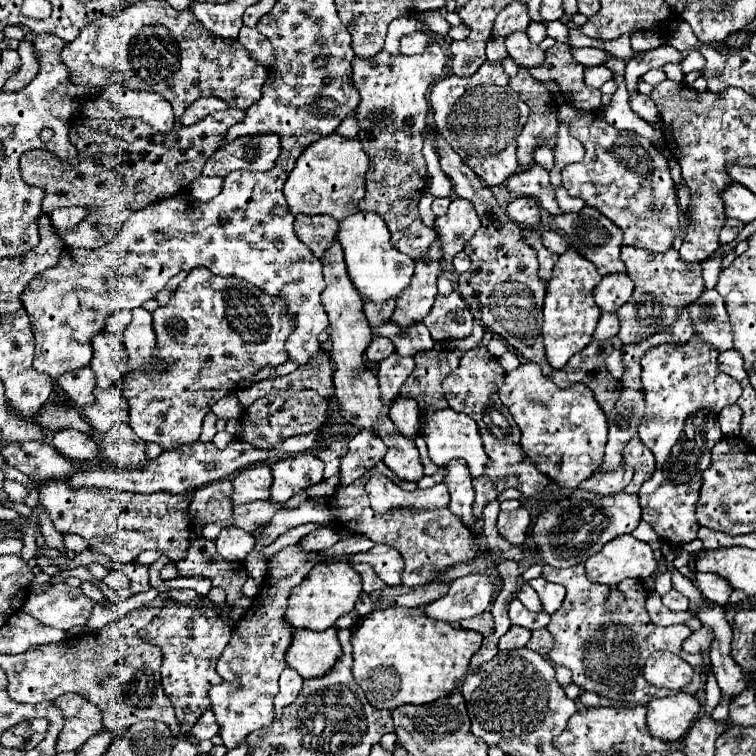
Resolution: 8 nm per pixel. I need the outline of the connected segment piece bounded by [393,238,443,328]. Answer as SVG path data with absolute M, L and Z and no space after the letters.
M439 238L429 248L427 256L419 258L415 262L415 276L411 278L411 284L399 294L397 308L393 312L393 320L407 328L413 322L421 322L431 306L433 298L437 294L437 278L441 274L441 258L443 248L439 244Z

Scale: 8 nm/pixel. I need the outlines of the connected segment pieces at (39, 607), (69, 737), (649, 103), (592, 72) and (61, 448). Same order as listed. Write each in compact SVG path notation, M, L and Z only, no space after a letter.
M57 582L41 594L29 594L21 610L47 626L69 630L73 626L85 626L93 606L95 602L87 598L81 588L71 588L65 582Z
M65 694L55 698L55 706L61 708L65 724L59 732L57 752L71 752L83 748L83 744L103 730L99 708L89 704L83 696Z
M635 94L635 96L629 98L629 102L631 102L633 112L635 112L637 116L641 116L643 120L647 120L649 124L653 124L653 122L659 120L659 112L657 112L657 108L655 108L655 104L653 104L653 100L651 100L649 96L645 96L645 94Z
M605 65L589 66L585 68L584 80L591 89L600 89L611 78L611 70Z
M59 430L53 434L53 448L73 460L73 462L87 462L93 460L99 452L95 440L83 432L77 430Z

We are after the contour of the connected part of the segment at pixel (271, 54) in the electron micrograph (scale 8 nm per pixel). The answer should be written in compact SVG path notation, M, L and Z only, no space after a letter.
M243 26L237 40L249 50L251 58L253 58L257 64L267 66L267 68L275 64L275 50L273 50L271 42L269 42L259 30Z

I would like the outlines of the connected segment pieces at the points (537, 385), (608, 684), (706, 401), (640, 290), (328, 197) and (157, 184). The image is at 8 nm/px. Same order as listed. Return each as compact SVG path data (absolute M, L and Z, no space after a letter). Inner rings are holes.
M523 362L505 374L497 394L521 430L523 454L559 488L577 488L603 462L607 418L587 386L575 384L563 390L547 380L535 362Z
M543 566L541 576L549 582L563 584L567 588L567 596L563 606L551 616L551 622L547 624L547 630L553 636L553 648L547 652L549 660L555 664L563 664L573 672L573 682L581 690L591 690L597 692L599 696L611 698L611 700L627 700L631 706L647 706L653 698L663 698L671 696L673 690L661 690L653 688L645 678L643 678L643 666L645 658L649 658L651 652L655 650L669 650L683 660L689 660L689 664L695 670L695 676L691 684L683 688L687 694L697 694L701 688L701 666L703 666L703 656L701 654L687 654L683 652L681 644L683 640L691 634L687 626L655 626L645 608L645 600L649 596L649 590L643 588L641 580L623 580L617 584L617 590L623 592L625 602L617 610L607 610L605 600L609 594L609 586L603 584L593 584L585 576L583 566L573 566L573 568L553 568L553 566Z
M693 336L685 344L659 344L641 358L645 416L639 424L639 438L657 460L651 480L639 492L641 518L655 528L661 540L675 546L697 538L699 522L695 518L695 506L701 474L711 464L711 448L723 438L717 414L741 396L739 382L719 372L717 356L717 348Z
M621 246L621 258L627 264L627 274L635 282L635 292L631 300L617 310L617 318L621 324L617 336L623 344L645 340L651 334L671 326L679 314L679 308L695 302L705 290L701 264L699 262L687 264L685 260L681 260L675 248L669 248L667 252L659 254L659 252L647 252L641 248Z
M339 134L325 136L311 144L295 162L293 172L283 188L287 206L293 216L307 214L329 214L335 220L345 220L359 210L359 200L365 196L365 172L369 158L361 148L359 140L345 140Z
M227 108L225 112L215 112L193 126L183 126L171 132L155 132L149 124L137 118L121 118L113 122L81 118L69 128L69 140L79 152L79 166L71 168L57 160L51 152L31 150L21 156L23 180L31 186L45 190L43 212L51 214L61 206L83 206L91 208L91 214L71 232L57 232L59 238L69 248L101 248L111 242L127 218L139 208L149 206L155 200L173 196L191 186L195 178L203 172L203 162L223 144L229 128L241 122L243 110ZM103 152L111 152L123 158L123 164L109 170L95 162Z

